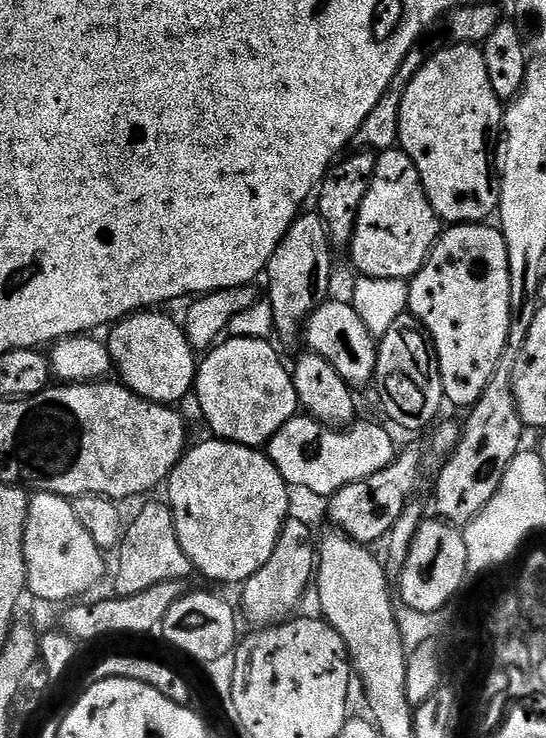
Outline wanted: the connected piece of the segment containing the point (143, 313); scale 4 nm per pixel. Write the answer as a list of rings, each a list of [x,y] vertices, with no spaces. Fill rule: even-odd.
[[[141,310],[125,316],[109,331],[113,332],[106,336],[106,343],[115,375],[120,375],[117,376],[119,383],[156,404],[176,406],[182,397],[193,391],[198,356],[183,327],[160,312],[163,311]]]

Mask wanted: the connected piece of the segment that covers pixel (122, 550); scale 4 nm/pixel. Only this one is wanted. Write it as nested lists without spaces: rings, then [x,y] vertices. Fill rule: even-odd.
[[[164,502],[146,505],[132,521],[127,521],[118,553],[120,557],[116,560],[114,588],[115,595],[118,596],[142,594],[142,590],[150,590],[150,586],[158,586],[158,582],[187,581],[188,575],[193,575],[194,572],[190,558],[186,558],[178,542],[174,514]]]

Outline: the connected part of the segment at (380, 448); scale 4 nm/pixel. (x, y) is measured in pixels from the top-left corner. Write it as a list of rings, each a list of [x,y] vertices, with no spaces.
[[[297,414],[266,445],[266,455],[293,489],[305,488],[316,496],[331,498],[342,486],[386,470],[398,455],[392,436],[380,424],[353,423],[343,430],[326,430],[307,414]]]

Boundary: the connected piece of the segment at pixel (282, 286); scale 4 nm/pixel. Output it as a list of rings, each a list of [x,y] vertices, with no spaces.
[[[319,211],[307,212],[297,216],[280,245],[274,250],[266,269],[266,299],[272,304],[276,332],[279,335],[299,337],[308,315],[329,299],[331,293],[328,291],[332,288],[334,245],[328,237],[328,227],[324,225]]]

